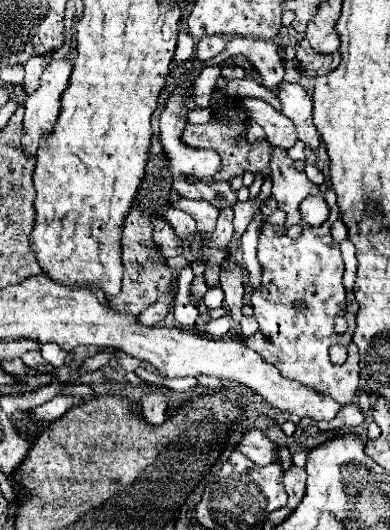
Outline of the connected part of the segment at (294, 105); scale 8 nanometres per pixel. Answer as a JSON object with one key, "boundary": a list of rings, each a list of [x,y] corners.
{"boundary":[[[289,82],[281,84],[277,96],[283,104],[283,114],[293,120],[297,134],[299,134],[299,140],[305,146],[309,146],[311,150],[319,150],[321,140],[319,140],[317,128],[311,120],[311,114],[313,114],[311,96],[299,84],[289,84]]]}

